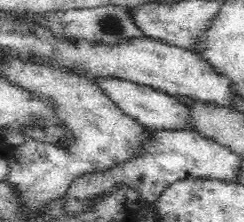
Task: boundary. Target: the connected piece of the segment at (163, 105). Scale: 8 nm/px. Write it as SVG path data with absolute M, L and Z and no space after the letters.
M99 77L93 79L95 84L99 85L99 89L103 93L107 94L109 99L127 114L127 117L133 118L133 121L141 124L144 128L155 130L188 130L188 120L190 120L190 112L187 106L183 105L177 97L173 97L170 94L163 91L139 84L137 82L131 82L115 77Z

